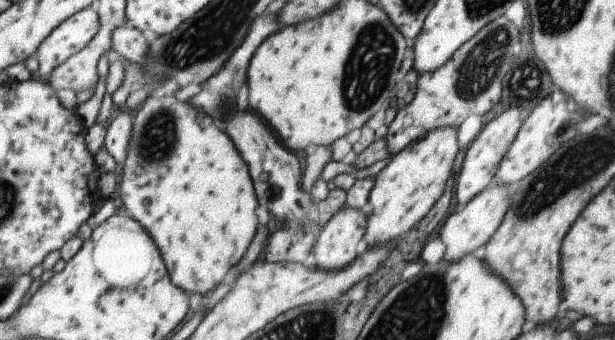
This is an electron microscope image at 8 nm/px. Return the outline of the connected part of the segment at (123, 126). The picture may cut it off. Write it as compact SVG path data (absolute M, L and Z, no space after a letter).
M121 108L120 113L109 123L104 141L104 147L115 162L126 164L132 130L134 130L134 118L128 114L128 110Z

